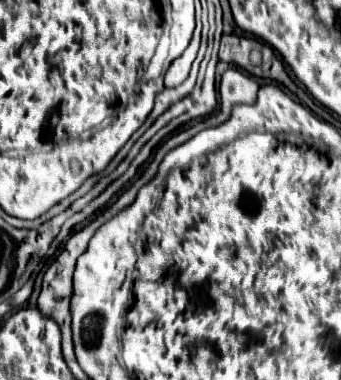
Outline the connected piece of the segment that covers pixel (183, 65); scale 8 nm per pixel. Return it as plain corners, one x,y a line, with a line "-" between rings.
201,24
197,26
197,30
195,30
195,34
193,34
193,40
191,40
191,44
187,46
187,50
185,50
177,60
173,60
173,64
169,66
169,70
167,70
167,74
165,74
165,86
167,86
167,88
175,88
175,86
179,86
179,84
185,82
185,78
189,76
191,64
193,64
193,60
197,58
199,44
201,44

